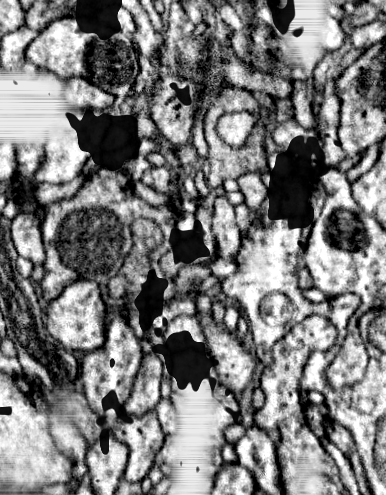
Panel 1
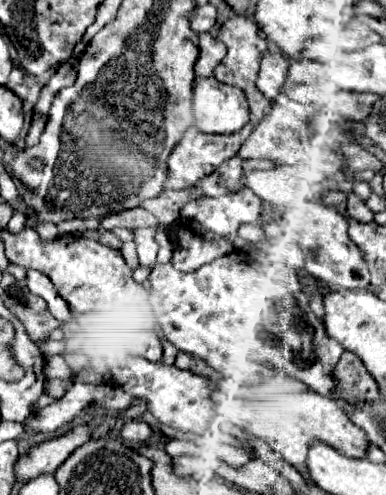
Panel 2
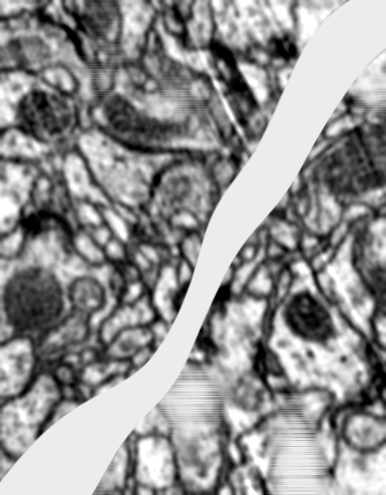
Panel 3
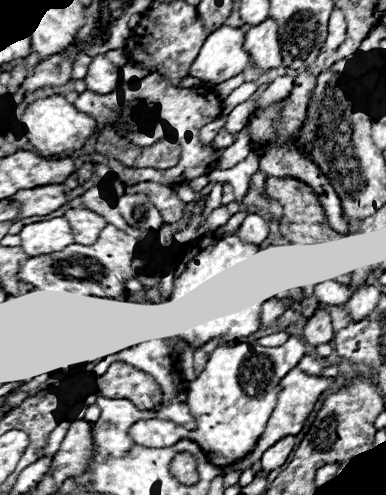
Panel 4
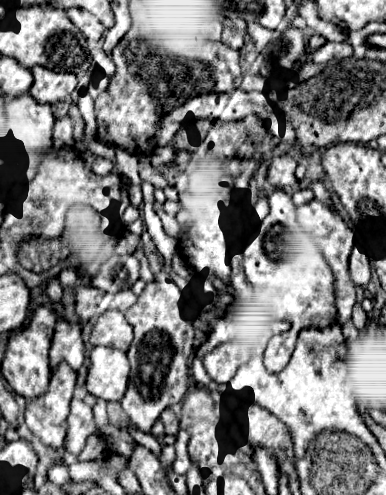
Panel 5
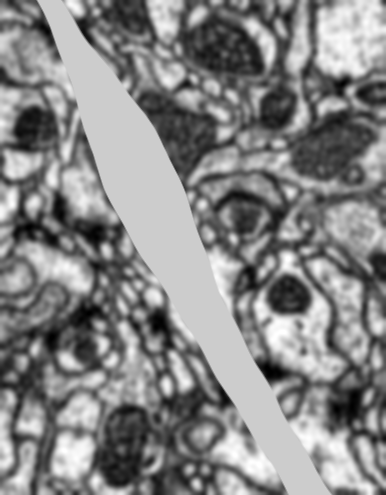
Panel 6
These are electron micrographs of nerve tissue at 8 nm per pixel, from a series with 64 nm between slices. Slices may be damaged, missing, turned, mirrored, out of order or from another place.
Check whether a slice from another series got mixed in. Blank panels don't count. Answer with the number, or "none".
2

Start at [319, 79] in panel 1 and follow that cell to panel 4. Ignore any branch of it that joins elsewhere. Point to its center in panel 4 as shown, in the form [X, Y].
[364, 302]

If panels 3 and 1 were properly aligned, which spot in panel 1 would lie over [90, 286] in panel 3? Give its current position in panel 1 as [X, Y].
[146, 223]

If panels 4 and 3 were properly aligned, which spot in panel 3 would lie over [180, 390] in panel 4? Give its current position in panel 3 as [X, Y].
[291, 397]

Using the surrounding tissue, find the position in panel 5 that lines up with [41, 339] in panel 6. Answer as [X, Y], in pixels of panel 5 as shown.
[69, 261]

